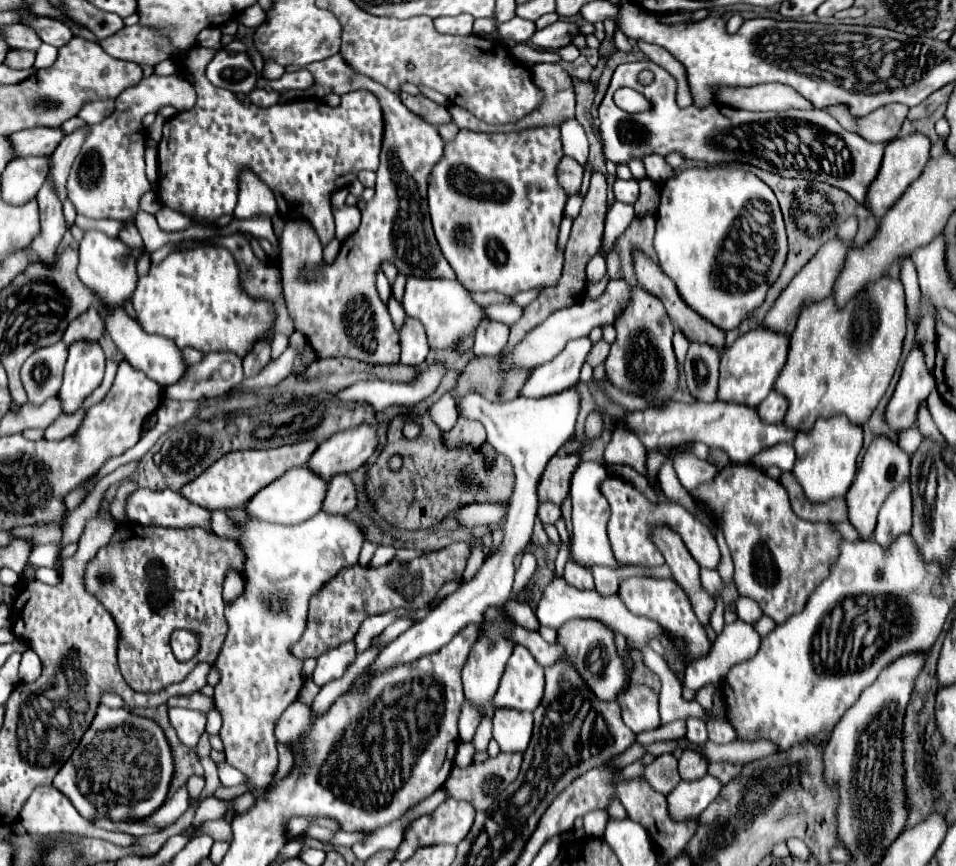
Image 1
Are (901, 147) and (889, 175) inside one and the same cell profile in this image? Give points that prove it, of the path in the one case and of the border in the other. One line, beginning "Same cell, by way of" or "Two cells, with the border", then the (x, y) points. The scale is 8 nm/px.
Same cell, by way of (889, 158)

